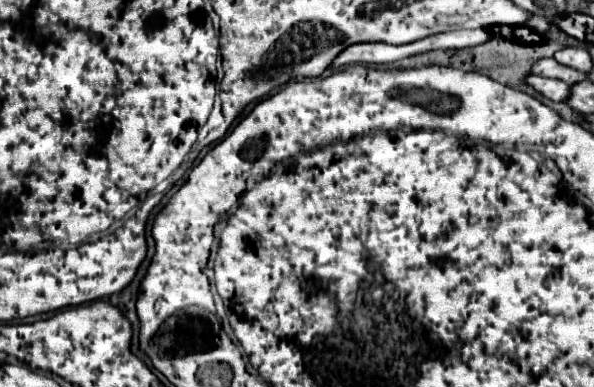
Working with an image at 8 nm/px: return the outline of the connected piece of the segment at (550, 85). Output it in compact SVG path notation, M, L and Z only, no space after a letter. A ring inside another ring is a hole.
M530 74L526 78L526 84L532 86L534 90L538 90L542 96L554 100L554 102L562 102L562 98L566 98L566 90L570 90L570 86L560 82L560 80L540 78L540 76L534 76L534 74Z

